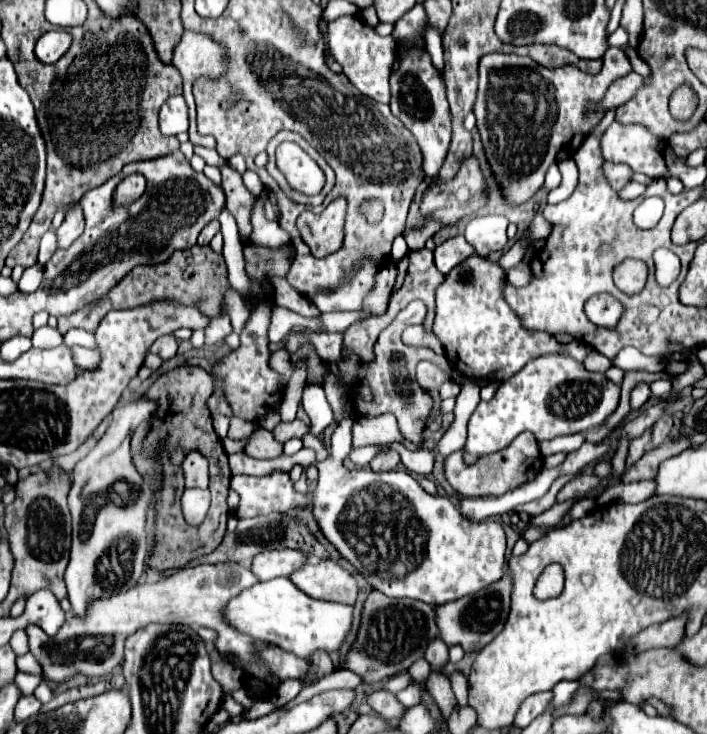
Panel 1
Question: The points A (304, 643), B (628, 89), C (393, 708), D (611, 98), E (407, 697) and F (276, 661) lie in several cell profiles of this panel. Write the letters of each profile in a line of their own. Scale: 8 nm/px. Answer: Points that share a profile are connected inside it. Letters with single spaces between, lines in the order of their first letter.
A
B D
C
E
F

